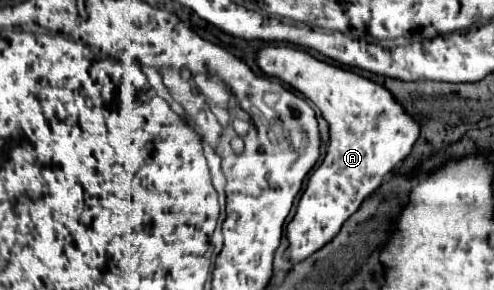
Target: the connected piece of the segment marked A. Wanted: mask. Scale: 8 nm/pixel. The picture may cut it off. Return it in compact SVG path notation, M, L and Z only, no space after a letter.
M270 44L256 52L256 62L266 76L278 78L310 98L330 126L326 158L310 176L296 214L286 226L288 258L296 264L328 244L360 204L380 188L384 176L390 174L398 162L408 158L412 152L412 140L408 144L408 136L416 138L420 126L406 114L402 102L398 102L384 86L352 70L322 62L298 48Z

